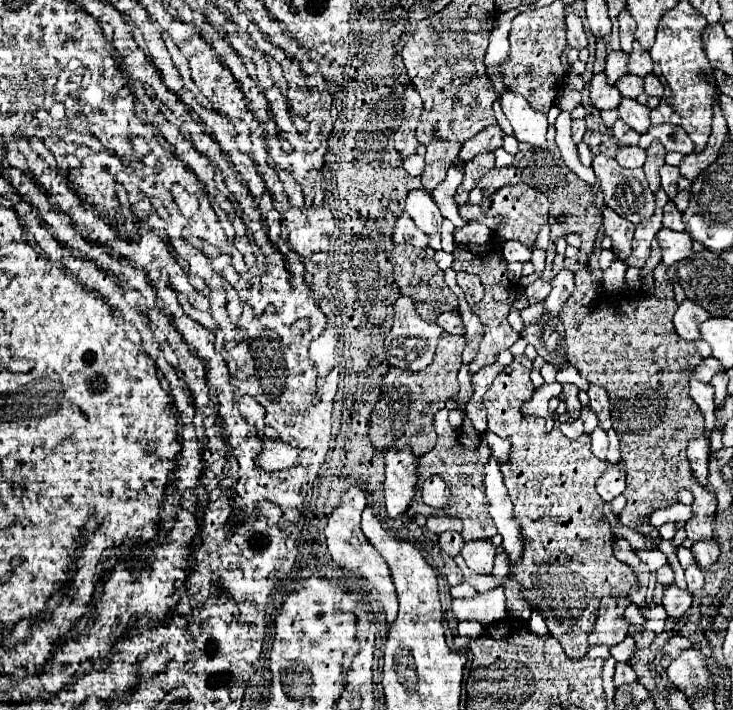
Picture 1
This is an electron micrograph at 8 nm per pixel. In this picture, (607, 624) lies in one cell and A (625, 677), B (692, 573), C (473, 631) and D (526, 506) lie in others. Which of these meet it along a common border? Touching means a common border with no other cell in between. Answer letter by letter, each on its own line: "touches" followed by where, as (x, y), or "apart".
A: apart
B: apart
C: apart
D: touches (597, 612)

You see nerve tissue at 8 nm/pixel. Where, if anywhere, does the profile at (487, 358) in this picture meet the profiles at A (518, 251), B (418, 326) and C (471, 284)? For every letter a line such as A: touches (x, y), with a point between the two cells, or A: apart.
A: touches (503, 255)
B: apart
C: touches (480, 282)

